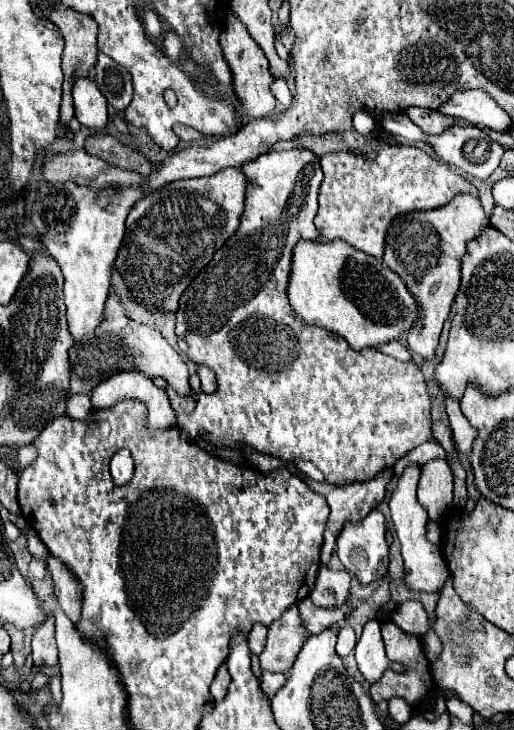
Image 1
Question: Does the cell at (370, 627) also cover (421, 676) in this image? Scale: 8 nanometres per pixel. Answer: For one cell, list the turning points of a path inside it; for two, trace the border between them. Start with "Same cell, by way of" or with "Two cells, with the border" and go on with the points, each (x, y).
Two cells, with the border (381, 622), (382, 637), (384, 640), (386, 653), (389, 657), (389, 660), (392, 661), (392, 663), (395, 664), (395, 666)

